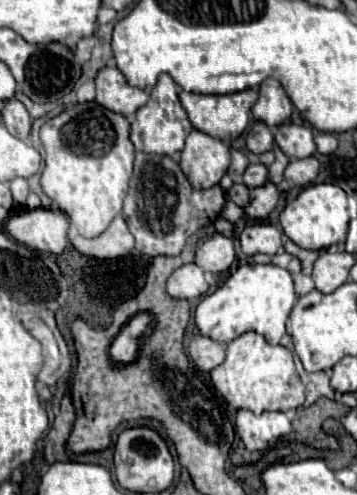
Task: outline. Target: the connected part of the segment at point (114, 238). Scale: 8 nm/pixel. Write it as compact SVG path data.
M116 216L100 236L90 240L84 236L76 236L72 240L72 246L84 256L110 260L110 258L126 256L134 248L134 236L130 234L124 218Z

